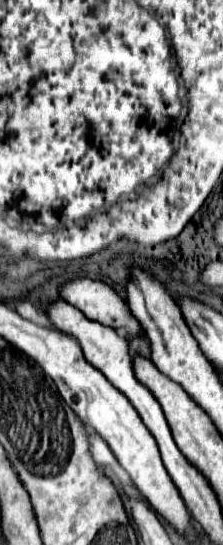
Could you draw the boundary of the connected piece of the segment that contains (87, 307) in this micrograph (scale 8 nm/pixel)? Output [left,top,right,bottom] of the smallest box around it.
[60,277,146,341]

